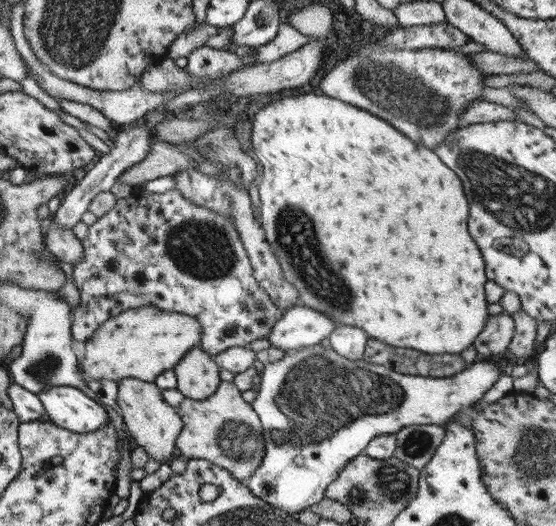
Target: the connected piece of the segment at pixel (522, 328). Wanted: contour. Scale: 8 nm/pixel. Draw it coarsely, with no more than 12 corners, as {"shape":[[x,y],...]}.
{"shape":[[523,309],[511,315],[512,359],[536,352],[537,321]]}

